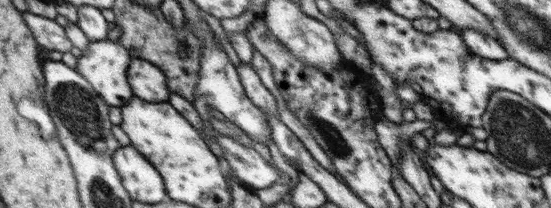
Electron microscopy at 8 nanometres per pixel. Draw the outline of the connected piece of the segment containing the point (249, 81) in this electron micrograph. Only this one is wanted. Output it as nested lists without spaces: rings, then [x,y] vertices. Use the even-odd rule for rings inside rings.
[[[240,62],[236,68],[247,97],[265,114],[278,115],[274,95],[263,85],[251,63]]]

